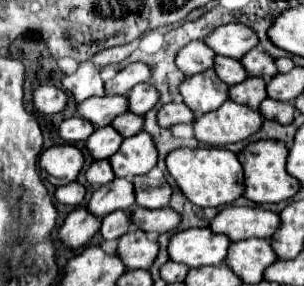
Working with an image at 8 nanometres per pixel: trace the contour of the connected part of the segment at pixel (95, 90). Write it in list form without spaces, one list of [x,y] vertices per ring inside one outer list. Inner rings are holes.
[[[85,60],[71,76],[63,76],[63,88],[69,94],[73,94],[77,102],[83,102],[91,96],[105,96],[105,88],[99,72],[101,72],[99,66],[95,66],[91,60]]]

